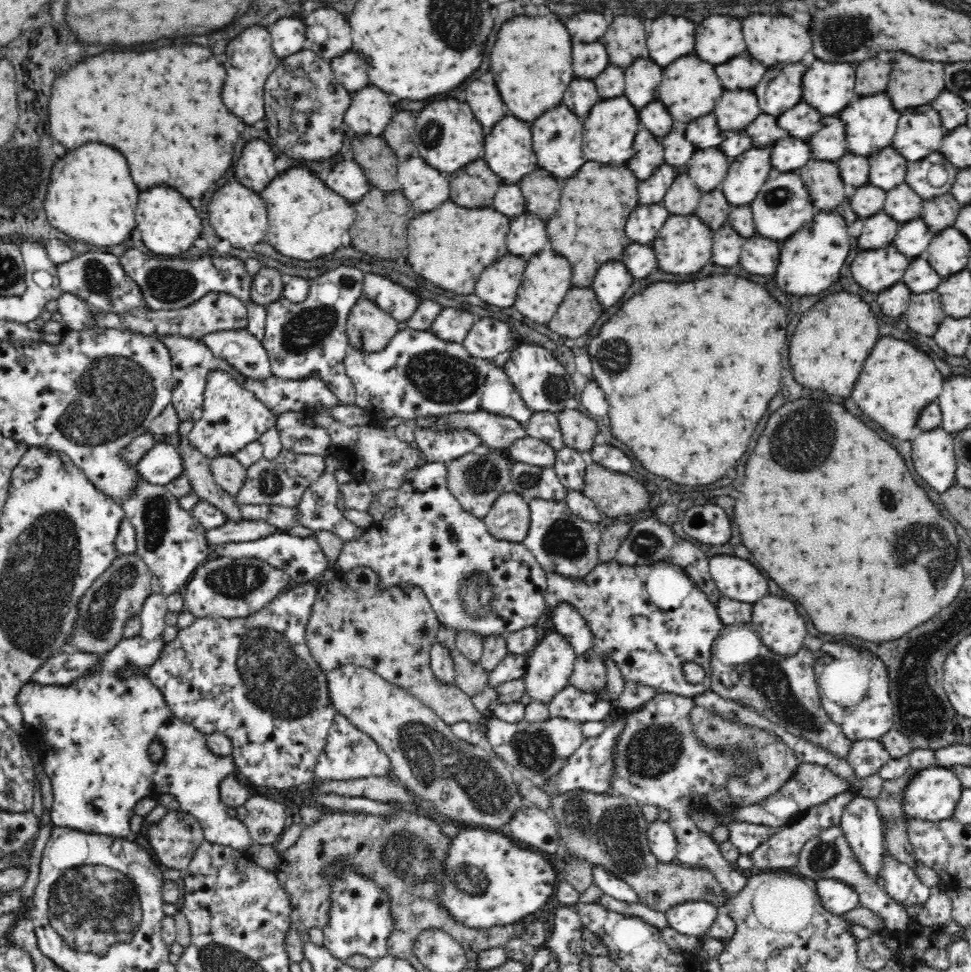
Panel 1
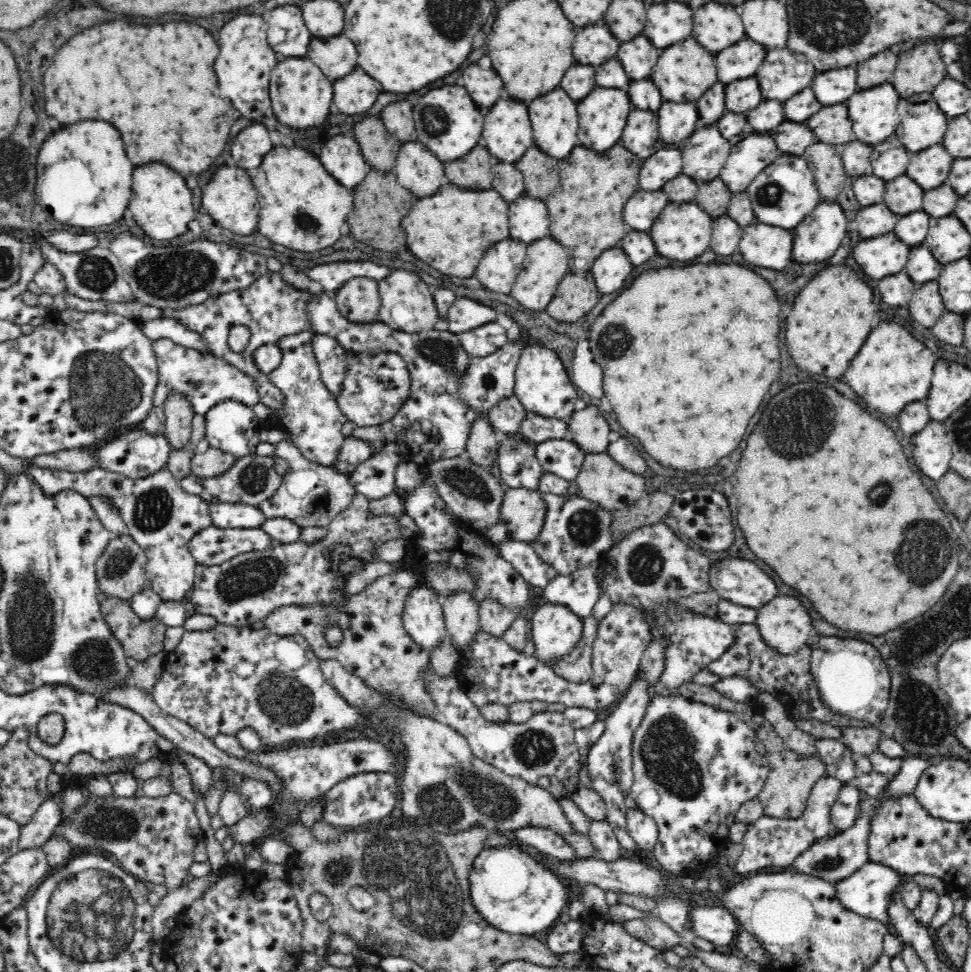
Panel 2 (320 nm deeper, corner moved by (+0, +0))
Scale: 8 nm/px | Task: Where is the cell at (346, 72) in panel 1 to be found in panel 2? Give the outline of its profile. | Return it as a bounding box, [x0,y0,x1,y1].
[306,34,356,79]

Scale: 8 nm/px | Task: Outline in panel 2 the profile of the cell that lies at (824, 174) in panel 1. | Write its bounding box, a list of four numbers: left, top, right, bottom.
[804,142,846,198]

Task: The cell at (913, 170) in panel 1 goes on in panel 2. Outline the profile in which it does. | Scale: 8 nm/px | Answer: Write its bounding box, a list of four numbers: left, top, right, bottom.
[906,144,954,190]

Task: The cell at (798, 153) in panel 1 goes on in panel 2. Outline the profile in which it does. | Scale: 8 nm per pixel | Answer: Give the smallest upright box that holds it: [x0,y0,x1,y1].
[772,122,818,156]

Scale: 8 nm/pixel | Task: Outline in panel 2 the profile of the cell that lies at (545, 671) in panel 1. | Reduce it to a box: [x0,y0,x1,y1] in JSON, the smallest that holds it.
[530,603,584,664]

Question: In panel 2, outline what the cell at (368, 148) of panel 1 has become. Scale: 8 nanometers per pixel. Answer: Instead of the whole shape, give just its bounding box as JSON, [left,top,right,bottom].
[350,116,403,173]

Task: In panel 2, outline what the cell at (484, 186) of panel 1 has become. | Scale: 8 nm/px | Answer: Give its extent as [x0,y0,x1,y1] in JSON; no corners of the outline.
[446,142,494,190]

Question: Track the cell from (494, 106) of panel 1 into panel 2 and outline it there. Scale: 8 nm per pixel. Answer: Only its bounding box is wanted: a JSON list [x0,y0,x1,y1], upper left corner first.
[462,64,504,114]

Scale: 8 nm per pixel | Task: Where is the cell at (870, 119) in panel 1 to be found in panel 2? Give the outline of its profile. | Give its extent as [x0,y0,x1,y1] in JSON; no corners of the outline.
[846,84,901,144]

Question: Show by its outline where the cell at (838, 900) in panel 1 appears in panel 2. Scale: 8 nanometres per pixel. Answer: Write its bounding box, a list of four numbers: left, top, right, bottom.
[835,862,908,924]

